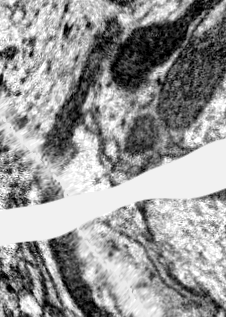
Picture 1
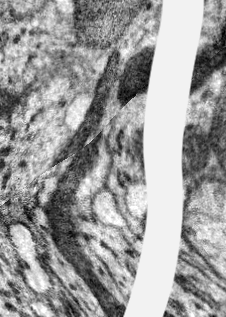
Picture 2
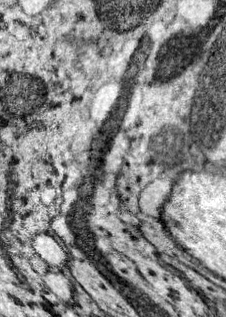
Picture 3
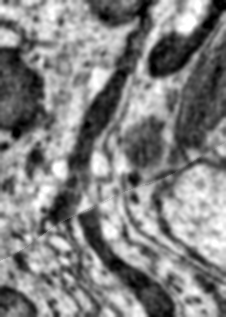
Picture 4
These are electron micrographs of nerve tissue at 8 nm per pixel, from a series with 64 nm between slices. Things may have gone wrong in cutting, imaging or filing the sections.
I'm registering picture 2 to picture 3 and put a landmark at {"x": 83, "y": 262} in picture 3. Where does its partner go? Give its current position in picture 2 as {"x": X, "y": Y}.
{"x": 60, "y": 256}

